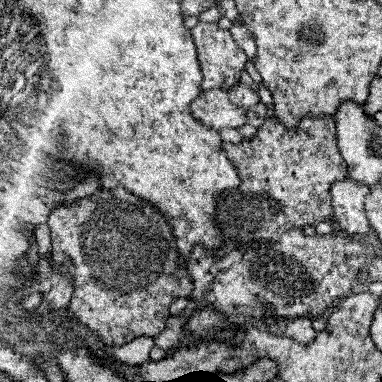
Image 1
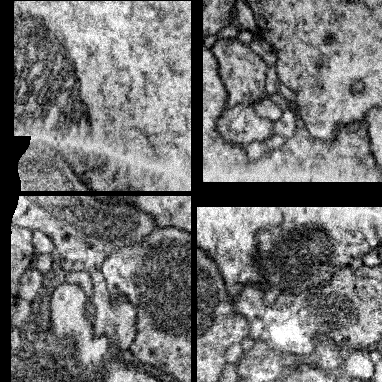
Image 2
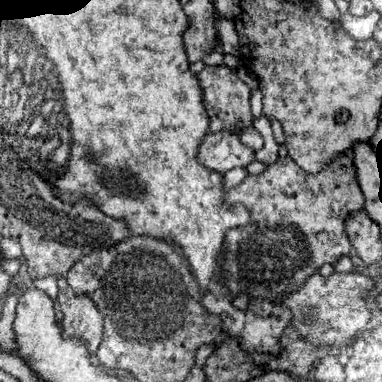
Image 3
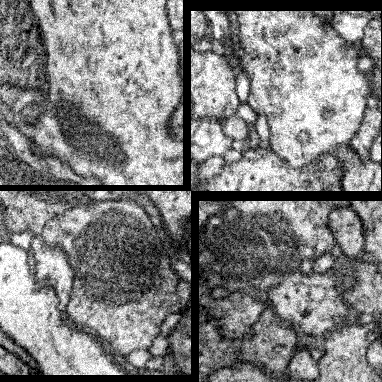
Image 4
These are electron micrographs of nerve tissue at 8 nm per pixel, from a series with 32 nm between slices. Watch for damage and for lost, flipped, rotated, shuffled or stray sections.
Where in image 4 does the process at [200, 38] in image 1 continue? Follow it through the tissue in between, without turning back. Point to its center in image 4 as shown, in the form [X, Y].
[210, 85]

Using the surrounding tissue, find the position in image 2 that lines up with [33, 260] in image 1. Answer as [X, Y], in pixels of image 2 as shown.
[90, 309]

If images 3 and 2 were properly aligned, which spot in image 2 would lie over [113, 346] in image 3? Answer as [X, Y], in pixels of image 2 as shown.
[148, 338]

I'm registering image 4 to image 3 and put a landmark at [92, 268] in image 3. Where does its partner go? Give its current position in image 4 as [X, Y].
[66, 226]

